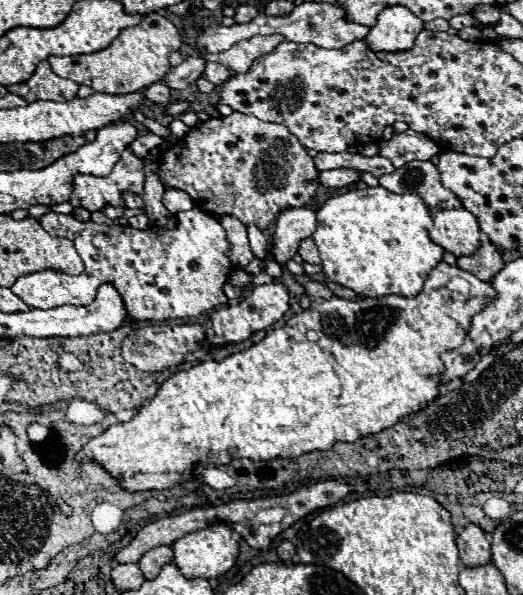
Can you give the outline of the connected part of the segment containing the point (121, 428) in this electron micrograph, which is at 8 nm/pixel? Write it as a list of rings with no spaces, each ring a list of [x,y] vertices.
[[[444,261],[438,263],[438,267],[430,273],[430,277],[424,283],[424,291],[416,297],[400,297],[400,295],[386,295],[380,299],[360,297],[356,301],[332,297],[332,299],[314,299],[314,307],[310,305],[306,311],[294,315],[282,329],[270,331],[260,343],[252,345],[250,349],[244,349],[240,353],[234,353],[226,359],[218,361],[202,361],[188,371],[178,371],[172,375],[164,385],[158,389],[156,397],[144,403],[138,409],[138,415],[128,423],[116,423],[110,429],[106,429],[100,437],[90,439],[86,447],[78,453],[80,461],[98,461],[102,463],[114,477],[120,477],[120,483],[126,491],[144,491],[144,489],[170,489],[174,483],[182,483],[190,479],[190,467],[196,463],[212,463],[212,465],[226,465],[234,457],[248,457],[252,461],[268,461],[274,457],[298,457],[302,453],[310,453],[314,449],[330,449],[336,441],[356,441],[366,435],[380,433],[386,427],[392,427],[396,421],[400,421],[406,415],[416,413],[418,409],[424,409],[426,405],[434,403],[438,399],[438,389],[442,385],[440,373],[446,369],[440,355],[444,351],[456,349],[464,343],[466,333],[470,331],[472,317],[484,309],[490,301],[496,299],[496,289],[492,287],[492,281],[480,281],[476,275],[460,269],[458,265],[448,265]]]

